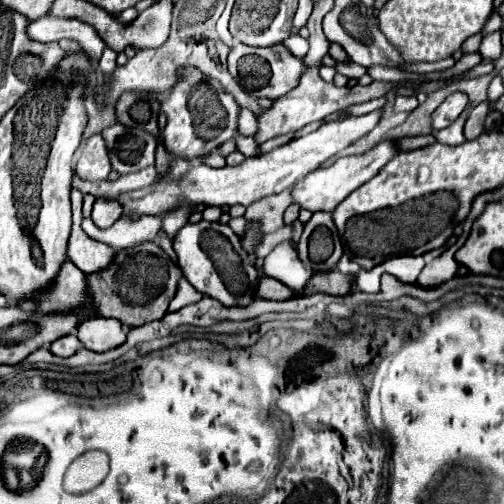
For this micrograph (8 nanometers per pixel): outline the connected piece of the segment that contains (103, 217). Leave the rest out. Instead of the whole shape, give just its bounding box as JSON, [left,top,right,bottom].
[91,200,121,228]

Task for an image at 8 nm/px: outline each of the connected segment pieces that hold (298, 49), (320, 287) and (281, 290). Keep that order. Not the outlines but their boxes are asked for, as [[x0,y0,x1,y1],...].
[[283,34,307,56],[301,268,353,296],[257,276,295,300]]

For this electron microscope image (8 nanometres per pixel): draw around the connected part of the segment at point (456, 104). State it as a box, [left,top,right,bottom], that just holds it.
[431,92,469,130]

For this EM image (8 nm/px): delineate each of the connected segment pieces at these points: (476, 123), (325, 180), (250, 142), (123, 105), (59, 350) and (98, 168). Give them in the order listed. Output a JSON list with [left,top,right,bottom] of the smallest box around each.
[[463,102,489,140],[293,140,399,212],[235,134,261,158],[115,92,137,126],[51,334,81,358],[75,134,111,180]]

